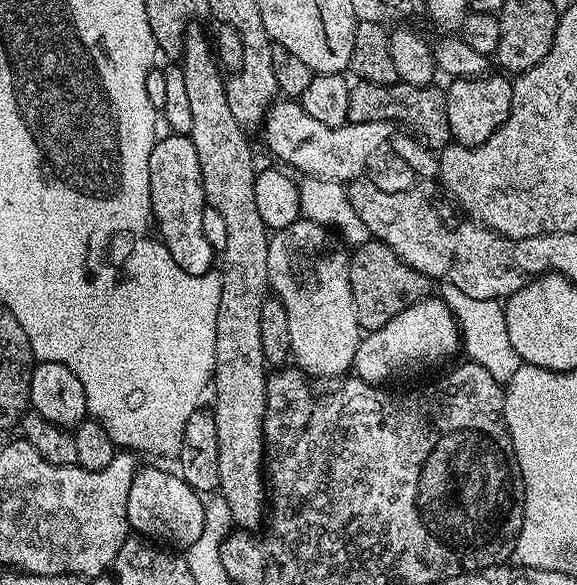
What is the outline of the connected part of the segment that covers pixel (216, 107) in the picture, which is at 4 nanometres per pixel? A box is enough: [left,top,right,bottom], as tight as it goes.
[180,23,272,531]

